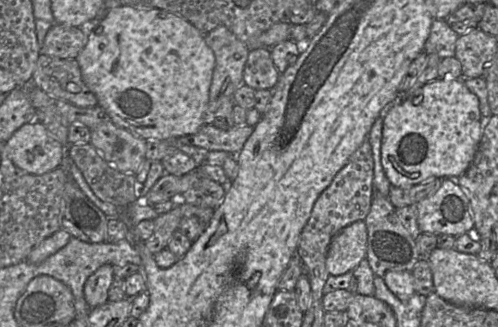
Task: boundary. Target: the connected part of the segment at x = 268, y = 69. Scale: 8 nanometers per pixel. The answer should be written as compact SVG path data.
M259 47L249 51L243 72L245 84L255 90L273 90L279 77L280 73L273 62L268 48Z

